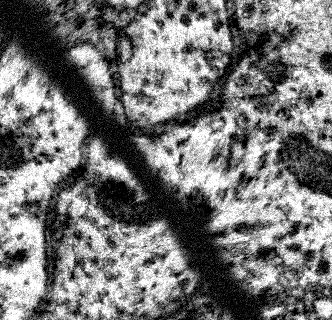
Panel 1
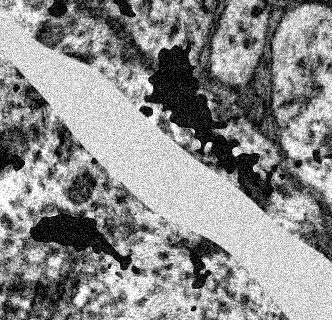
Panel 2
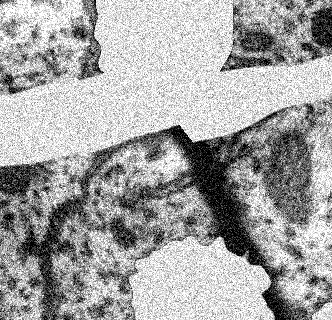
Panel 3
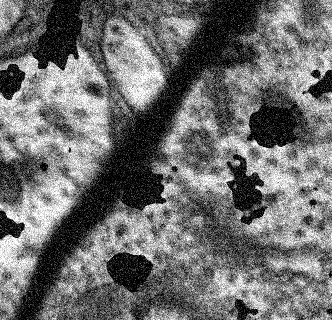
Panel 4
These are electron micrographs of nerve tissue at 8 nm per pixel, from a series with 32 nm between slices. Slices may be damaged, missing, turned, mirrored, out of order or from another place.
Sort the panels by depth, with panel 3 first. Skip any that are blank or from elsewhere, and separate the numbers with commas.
3, 4, 2, 1

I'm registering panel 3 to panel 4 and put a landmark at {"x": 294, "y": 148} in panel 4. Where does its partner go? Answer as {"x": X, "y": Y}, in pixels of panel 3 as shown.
{"x": 293, "y": 227}

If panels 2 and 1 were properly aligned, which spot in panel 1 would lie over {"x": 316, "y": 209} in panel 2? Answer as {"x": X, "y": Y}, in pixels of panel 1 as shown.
{"x": 57, "y": 204}

